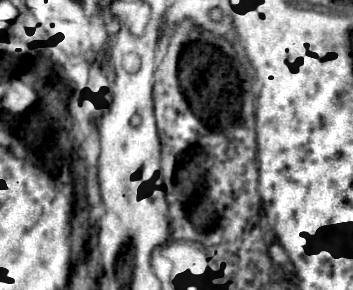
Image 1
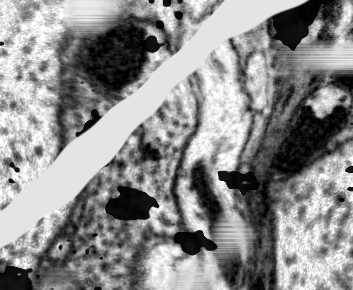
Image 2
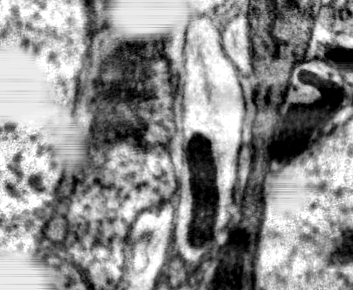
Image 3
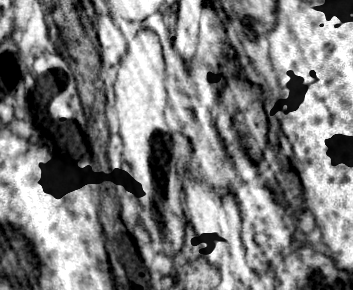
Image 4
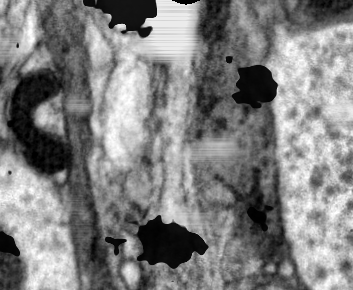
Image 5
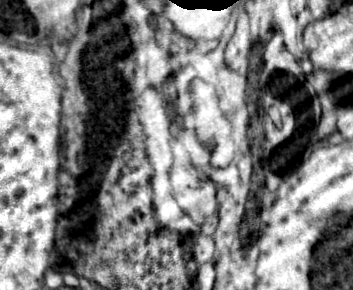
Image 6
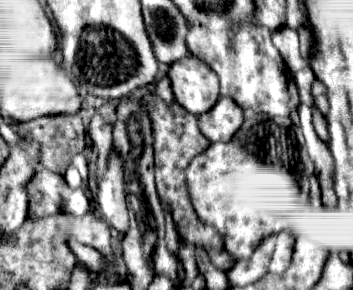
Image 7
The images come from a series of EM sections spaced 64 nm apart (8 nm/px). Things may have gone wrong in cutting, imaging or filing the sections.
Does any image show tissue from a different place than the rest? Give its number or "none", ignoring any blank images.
7

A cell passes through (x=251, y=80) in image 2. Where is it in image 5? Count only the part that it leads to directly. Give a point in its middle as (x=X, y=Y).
(x=99, y=53)

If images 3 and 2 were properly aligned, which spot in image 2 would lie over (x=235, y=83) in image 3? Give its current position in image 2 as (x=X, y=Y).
(x=252, y=111)

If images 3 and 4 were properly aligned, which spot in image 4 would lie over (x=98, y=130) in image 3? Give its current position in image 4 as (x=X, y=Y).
(x=253, y=127)

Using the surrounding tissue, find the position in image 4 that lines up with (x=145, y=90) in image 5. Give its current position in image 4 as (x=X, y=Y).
(x=157, y=75)

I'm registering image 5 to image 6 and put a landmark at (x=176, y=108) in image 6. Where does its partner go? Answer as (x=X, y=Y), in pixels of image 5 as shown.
(x=154, y=96)

